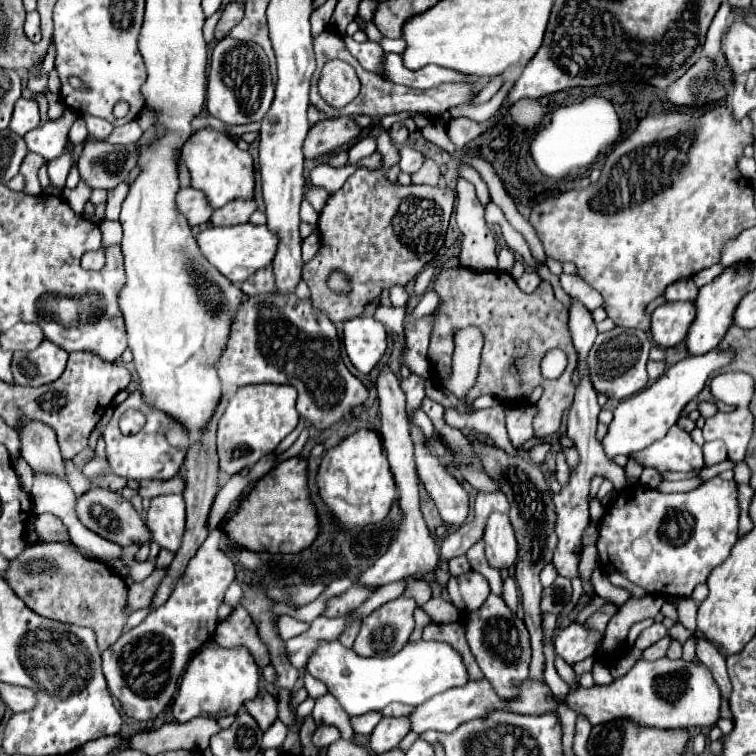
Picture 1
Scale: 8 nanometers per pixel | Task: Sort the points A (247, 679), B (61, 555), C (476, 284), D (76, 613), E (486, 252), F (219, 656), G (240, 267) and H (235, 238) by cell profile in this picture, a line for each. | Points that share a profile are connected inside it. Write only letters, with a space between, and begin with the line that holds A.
A F
B D
C
E
G H

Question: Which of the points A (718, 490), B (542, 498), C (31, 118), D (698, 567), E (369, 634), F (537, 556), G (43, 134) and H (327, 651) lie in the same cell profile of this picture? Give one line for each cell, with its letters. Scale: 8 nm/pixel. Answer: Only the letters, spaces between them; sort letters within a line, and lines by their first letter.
A D
B F
C
E
G
H

